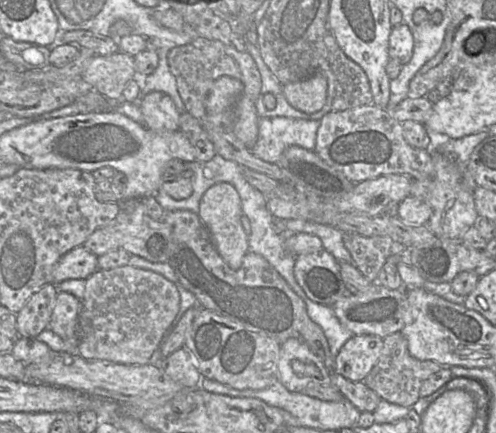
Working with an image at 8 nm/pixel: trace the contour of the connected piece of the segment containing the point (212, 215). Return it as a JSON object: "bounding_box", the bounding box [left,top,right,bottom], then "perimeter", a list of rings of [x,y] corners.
{"bounding_box":[198,182,248,269],"perimeter":[[[220,182],[207,189],[200,200],[198,215],[222,259],[231,269],[239,269],[244,256],[248,253],[248,236],[241,224],[243,215],[241,199],[235,187]]]}

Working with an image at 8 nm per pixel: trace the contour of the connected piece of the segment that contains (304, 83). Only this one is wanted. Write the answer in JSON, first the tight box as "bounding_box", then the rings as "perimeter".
{"bounding_box":[282,71,327,114],"perimeter":[[[317,71],[312,76],[298,81],[282,85],[282,91],[295,109],[307,114],[321,110],[327,99],[327,80]]]}

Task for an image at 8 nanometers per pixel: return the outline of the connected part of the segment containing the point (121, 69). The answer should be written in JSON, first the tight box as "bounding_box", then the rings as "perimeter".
{"bounding_box":[81,52,135,103],"perimeter":[[[116,52],[109,56],[93,56],[81,78],[109,101],[119,103],[125,86],[135,75],[134,57]]]}

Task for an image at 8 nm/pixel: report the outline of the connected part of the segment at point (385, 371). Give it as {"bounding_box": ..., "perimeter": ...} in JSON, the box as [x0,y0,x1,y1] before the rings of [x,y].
{"bounding_box":[363,332,441,408],"perimeter":[[[396,332],[383,338],[383,346],[379,359],[363,382],[381,400],[412,408],[420,398],[419,391],[424,381],[437,373],[441,369],[441,366],[432,360],[418,360],[412,357],[408,351],[407,339],[401,332]]]}

